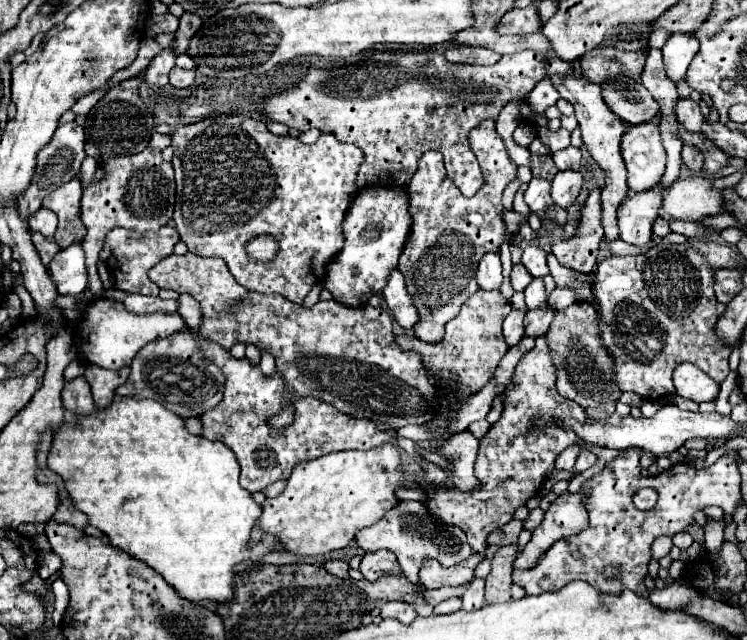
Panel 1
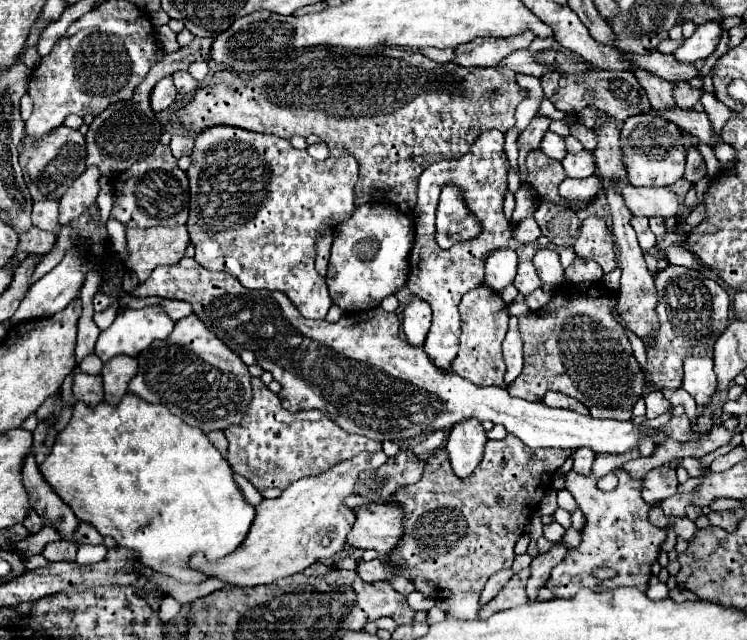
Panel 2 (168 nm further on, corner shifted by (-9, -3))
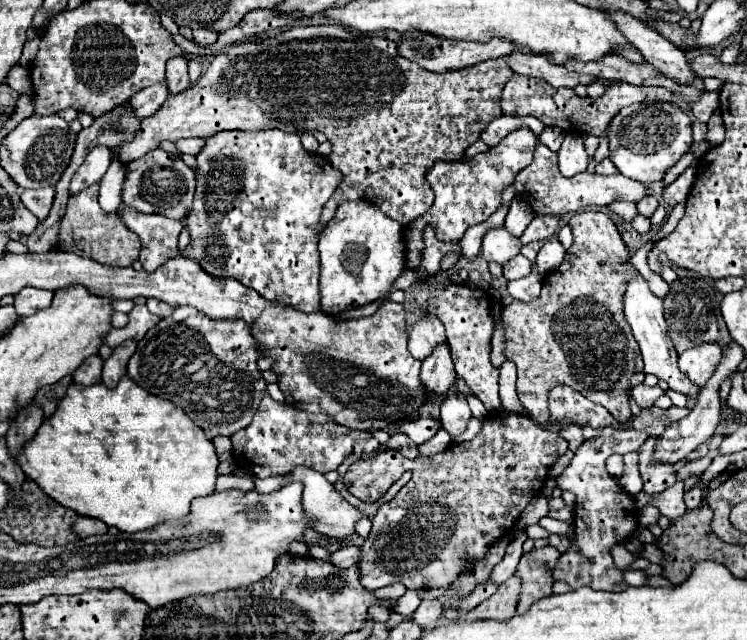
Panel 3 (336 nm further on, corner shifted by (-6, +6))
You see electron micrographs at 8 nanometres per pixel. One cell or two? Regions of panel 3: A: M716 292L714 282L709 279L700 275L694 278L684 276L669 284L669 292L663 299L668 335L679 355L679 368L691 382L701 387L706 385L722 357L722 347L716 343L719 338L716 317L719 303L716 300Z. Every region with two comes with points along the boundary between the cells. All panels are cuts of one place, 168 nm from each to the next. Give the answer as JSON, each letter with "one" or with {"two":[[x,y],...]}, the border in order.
{"A":{"two":[[715,343],[699,343],[685,349],[679,355]]}}

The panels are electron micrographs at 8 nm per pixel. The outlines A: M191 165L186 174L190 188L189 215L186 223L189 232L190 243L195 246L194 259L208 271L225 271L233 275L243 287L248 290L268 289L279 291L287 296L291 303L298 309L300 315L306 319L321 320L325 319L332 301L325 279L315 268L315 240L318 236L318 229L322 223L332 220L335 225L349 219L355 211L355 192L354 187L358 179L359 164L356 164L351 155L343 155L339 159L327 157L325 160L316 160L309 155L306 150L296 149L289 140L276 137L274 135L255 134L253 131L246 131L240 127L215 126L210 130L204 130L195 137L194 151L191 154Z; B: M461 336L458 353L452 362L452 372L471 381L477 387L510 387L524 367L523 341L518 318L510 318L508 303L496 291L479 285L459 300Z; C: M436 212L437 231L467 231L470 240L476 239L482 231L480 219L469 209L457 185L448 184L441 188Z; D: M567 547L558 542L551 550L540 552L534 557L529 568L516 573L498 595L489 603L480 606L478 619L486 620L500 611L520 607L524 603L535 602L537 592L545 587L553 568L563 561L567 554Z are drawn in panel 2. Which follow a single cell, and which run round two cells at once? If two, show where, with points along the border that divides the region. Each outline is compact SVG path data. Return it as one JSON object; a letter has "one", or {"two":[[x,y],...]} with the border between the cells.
{"A":"one","B":{"two":[[510,318],[501,343],[502,359],[505,366],[503,382],[506,386]]},"C":"one","D":{"two":[[529,567],[529,575],[525,584],[525,591],[529,601]]}}

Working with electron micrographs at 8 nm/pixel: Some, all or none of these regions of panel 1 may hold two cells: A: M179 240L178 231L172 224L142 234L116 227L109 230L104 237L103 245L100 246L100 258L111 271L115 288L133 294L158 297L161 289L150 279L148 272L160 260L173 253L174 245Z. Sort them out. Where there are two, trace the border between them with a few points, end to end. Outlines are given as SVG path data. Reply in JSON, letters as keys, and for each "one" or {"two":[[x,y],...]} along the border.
{"A":"one"}

